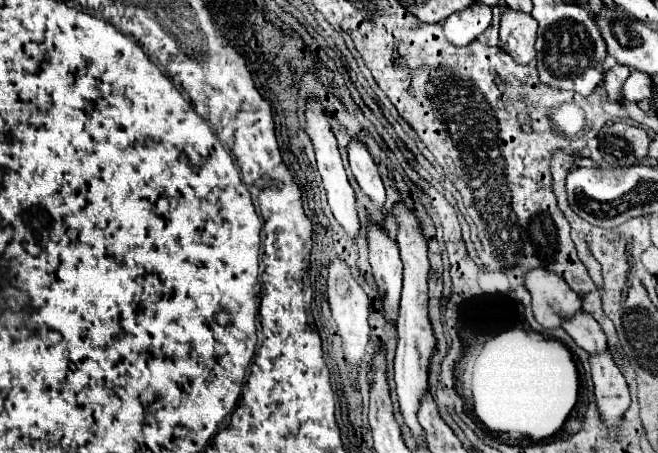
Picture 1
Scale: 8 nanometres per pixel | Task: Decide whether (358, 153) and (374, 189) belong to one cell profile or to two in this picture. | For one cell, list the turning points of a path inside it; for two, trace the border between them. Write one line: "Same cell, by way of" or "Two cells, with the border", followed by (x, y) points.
Same cell, by way of (372, 188)

